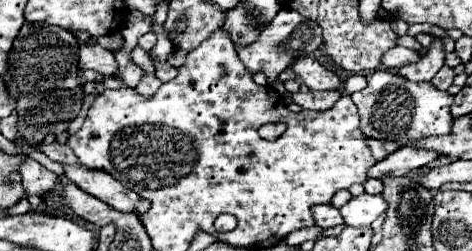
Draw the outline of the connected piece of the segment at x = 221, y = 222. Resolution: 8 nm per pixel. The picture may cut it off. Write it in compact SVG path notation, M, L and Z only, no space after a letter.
M230 214L220 215L214 222L214 226L219 232L228 232L233 230L237 225L237 219Z

